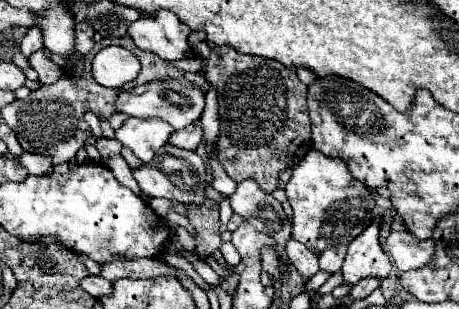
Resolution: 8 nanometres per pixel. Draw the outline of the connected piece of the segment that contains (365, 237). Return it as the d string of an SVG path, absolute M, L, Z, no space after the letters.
M376 217L348 245L348 253L342 265L342 277L346 285L354 287L358 281L366 277L376 277L376 279L388 277L392 269L392 261L378 245L378 227L380 227L380 217Z

